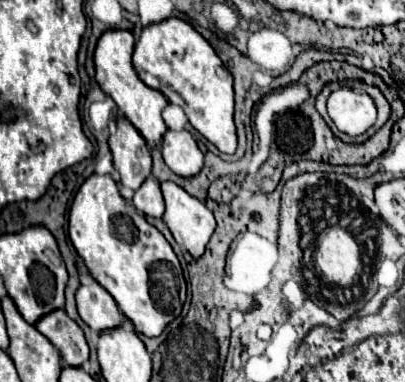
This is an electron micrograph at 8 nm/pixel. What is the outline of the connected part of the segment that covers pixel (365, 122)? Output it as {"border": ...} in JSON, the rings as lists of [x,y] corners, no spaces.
{"border":[[[341,86],[331,92],[327,100],[327,110],[335,126],[349,136],[363,134],[373,126],[377,118],[377,108],[371,96],[359,94],[349,86]]]}

